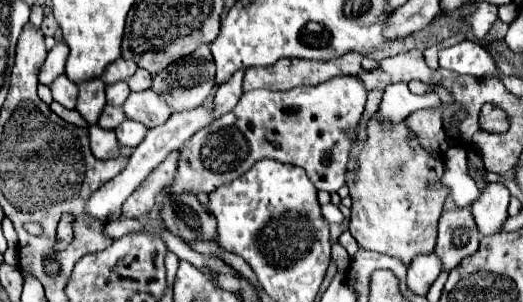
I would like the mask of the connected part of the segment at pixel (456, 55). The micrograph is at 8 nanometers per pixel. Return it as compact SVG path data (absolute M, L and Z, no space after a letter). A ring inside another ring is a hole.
M469 39L439 51L439 65L455 73L467 73L467 75L477 75L477 77L497 75L493 57L487 55L487 51L479 43L469 41Z

